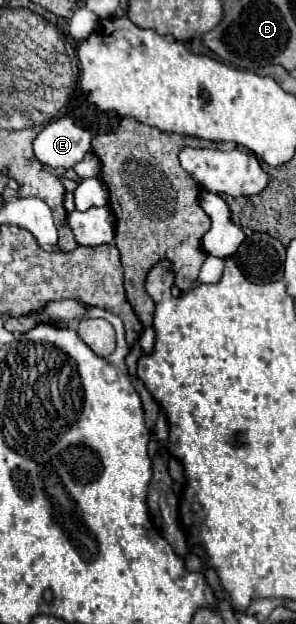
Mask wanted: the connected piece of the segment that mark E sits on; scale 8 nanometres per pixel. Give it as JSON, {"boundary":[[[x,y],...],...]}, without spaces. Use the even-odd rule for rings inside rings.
{"boundary":[[[70,117],[48,123],[34,139],[34,155],[48,167],[74,167],[90,151],[90,133]]]}

